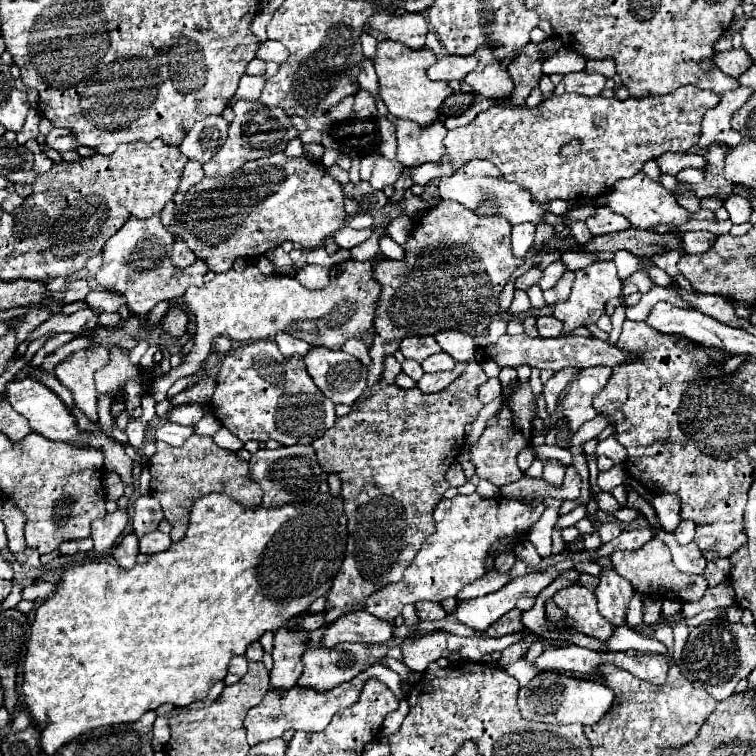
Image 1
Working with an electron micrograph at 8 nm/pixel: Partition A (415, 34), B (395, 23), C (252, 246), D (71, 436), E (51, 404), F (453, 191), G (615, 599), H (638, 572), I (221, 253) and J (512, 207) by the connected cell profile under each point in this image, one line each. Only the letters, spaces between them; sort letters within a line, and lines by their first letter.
A B
C I
D E
F J
G
H

